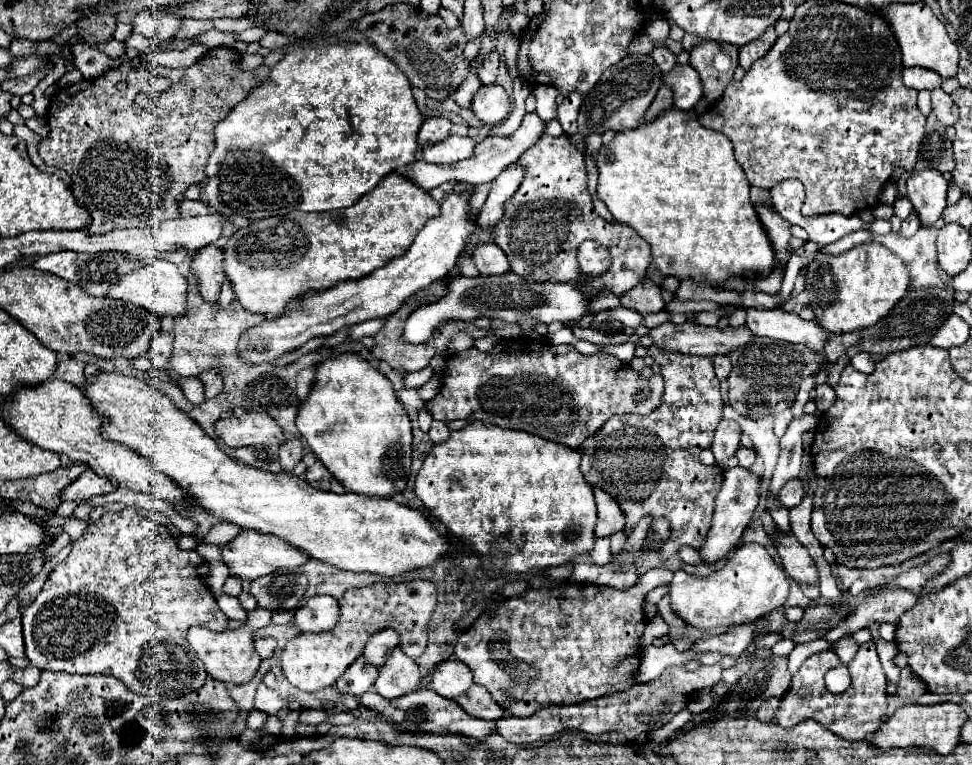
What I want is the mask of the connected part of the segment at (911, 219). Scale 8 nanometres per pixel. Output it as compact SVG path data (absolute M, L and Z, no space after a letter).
M913 209L913 211L911 211L911 215L903 221L899 235L903 235L903 237L911 237L911 235L915 235L915 233L917 233L917 229L919 229L919 227L921 227L921 221L917 219L917 211Z

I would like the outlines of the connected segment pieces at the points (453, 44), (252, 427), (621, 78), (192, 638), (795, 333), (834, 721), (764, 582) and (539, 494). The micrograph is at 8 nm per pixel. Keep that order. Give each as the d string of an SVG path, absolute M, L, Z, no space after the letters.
M405 3L391 5L383 11L365 15L357 23L357 29L365 31L365 37L397 63L411 85L423 89L431 99L445 101L465 81L465 75L471 69L471 61L463 55L467 39L461 25L449 29L439 15L429 15L423 9L409 7Z
M243 413L219 419L215 423L215 435L227 447L249 447L249 445L281 445L285 441L281 427L267 413Z
M627 55L617 65L609 67L601 81L585 95L581 111L579 111L579 133L591 135L591 133L605 133L607 129L623 131L633 129L643 119L645 111L649 109L651 101L657 95L657 89L661 85L661 69L657 63L653 63L651 55Z
M244 624L235 629L235 631L221 631L221 633L213 633L207 627L191 627L187 631L187 641L191 643L191 647L195 649L197 657L205 663L207 673L223 683L233 683L233 685L243 685L249 683L251 677L257 673L261 657L257 655L255 647L253 647L253 639L255 632L259 630L253 624Z
M749 309L745 325L753 331L753 335L799 343L815 353L821 353L827 341L827 333L817 327L815 321L805 321L797 313L787 313L783 309Z
M863 643L857 651L857 655L853 657L853 661L849 661L847 669L851 675L851 685L843 695L835 695L831 691L827 691L825 687L825 673L833 667L837 667L841 661L833 651L823 651L823 653L815 653L811 655L801 669L793 675L793 683L791 689L781 697L779 709L777 709L777 725L781 727L795 727L797 723L805 721L805 719L815 719L819 721L823 727L827 727L829 731L833 731L835 735L847 739L847 741L869 741L871 735L879 729L879 725L885 721L887 715L887 679L881 667L881 661L877 657L875 651L875 643Z
M743 543L725 561L725 565L709 577L701 579L687 575L685 571L677 571L671 581L671 603L675 613L687 625L697 629L749 625L783 607L789 595L789 585L789 575L785 575L781 565L773 561L763 545Z
M473 421L459 431L451 431L445 443L433 445L415 477L415 493L451 535L473 547L491 577L527 573L531 569L569 563L573 557L589 553L595 545L593 527L597 511L593 487L581 475L579 463L579 451L565 445L545 441L525 431Z

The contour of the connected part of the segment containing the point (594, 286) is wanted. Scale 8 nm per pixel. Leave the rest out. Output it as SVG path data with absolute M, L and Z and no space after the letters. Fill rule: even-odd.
M545 133L529 151L521 155L517 163L525 167L525 179L515 195L505 201L505 213L495 225L493 237L493 243L505 251L515 275L537 283L577 283L583 285L589 295L599 295L607 289L611 289L615 295L623 295L645 277L645 271L651 265L649 243L645 243L645 239L639 237L631 227L623 223L607 223L595 213L591 195L587 191L587 169L583 155L569 143L567 135L551 137ZM559 201L565 201L565 211L553 211L557 209L555 205L559 205ZM585 239L593 239L611 251L613 265L601 277L587 279L579 273L575 257L577 247Z

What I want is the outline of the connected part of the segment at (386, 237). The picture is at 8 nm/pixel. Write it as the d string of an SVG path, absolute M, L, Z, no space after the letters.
M399 173L387 175L373 191L365 193L357 205L321 211L321 213L303 213L291 211L285 217L261 219L251 223L245 229L239 229L225 247L225 273L233 283L237 301L249 311L259 315L281 315L285 307L305 295L307 291L323 291L341 281L359 279L373 273L377 267L383 267L389 259L405 255L409 251L417 231L427 223L427 219L439 215L439 203L431 199L427 191L411 183Z

